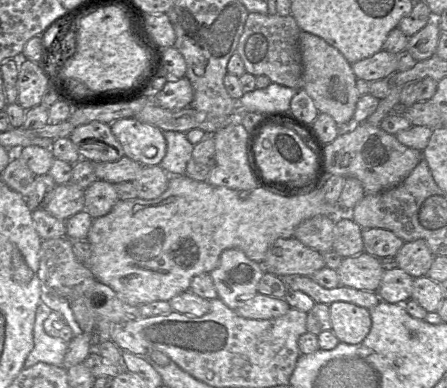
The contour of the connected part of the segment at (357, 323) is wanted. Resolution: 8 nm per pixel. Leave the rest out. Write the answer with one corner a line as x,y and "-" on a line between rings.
337,301
329,305
329,311
331,330
340,342
358,344
368,335
372,326
369,309

